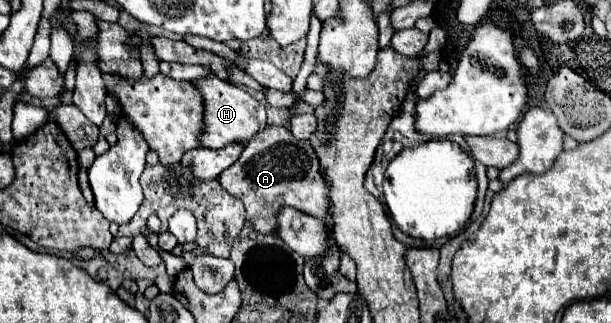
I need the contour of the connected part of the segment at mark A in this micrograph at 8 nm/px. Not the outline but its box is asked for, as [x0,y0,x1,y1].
[221,126,331,234]

